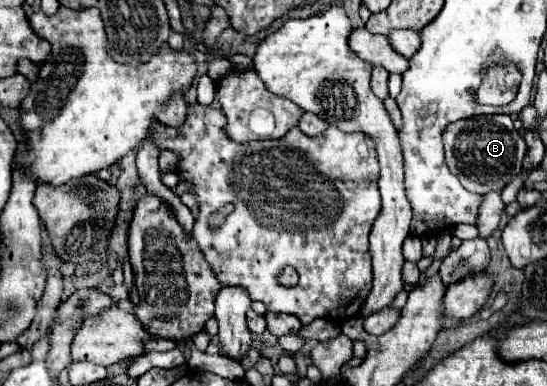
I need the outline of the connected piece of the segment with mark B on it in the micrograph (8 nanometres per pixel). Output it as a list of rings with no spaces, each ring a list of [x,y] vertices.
[[[507,114],[473,116],[453,122],[443,132],[443,144],[449,170],[461,180],[461,184],[469,192],[481,196],[493,190],[503,190],[509,180],[521,172],[521,162],[527,152],[523,136],[519,136],[511,116]]]

